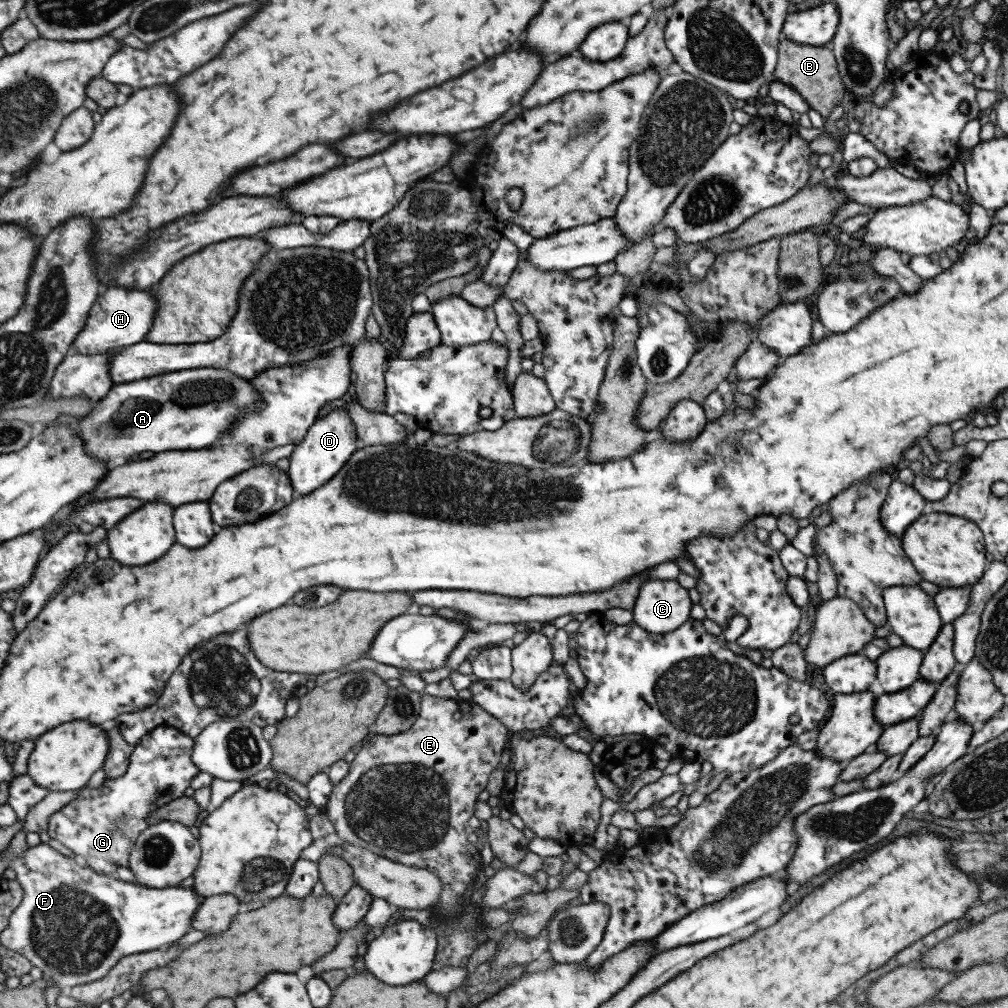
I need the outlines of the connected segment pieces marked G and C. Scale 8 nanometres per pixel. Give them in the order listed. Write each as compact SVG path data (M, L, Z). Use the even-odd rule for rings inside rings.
M157 726L145 735L146 736L140 738L140 742L136 744L132 755L130 755L127 771L121 777L106 777L106 780L104 780L104 782L96 788L83 787L83 789L79 789L79 793L68 804L66 804L66 806L63 806L60 808L60 810L57 810L54 814L51 814L48 817L47 833L49 834L49 838L54 838L54 840L58 840L58 842L64 844L66 848L70 848L74 854L78 854L76 859L79 859L81 862L86 860L87 867L95 870L98 874L115 876L118 866L124 866L124 868L129 866L130 853L132 852L132 849L138 840L138 836L140 836L140 833L145 828L149 827L149 822L147 821L149 815L153 814L155 809L160 808L161 806L164 806L165 804L168 804L169 802L172 802L181 796L184 796L184 790L190 786L192 778L194 778L194 776L198 774L198 771L200 771L191 759L192 752L194 752L194 744L196 743L194 743L194 739L182 734L181 730L178 730L174 727Z
M650 580L642 585L634 602L634 622L650 633L672 632L691 619L694 606L684 588L676 580Z

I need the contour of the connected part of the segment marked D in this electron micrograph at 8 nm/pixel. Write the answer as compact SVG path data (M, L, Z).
M335 408L328 415L316 418L300 444L294 447L289 456L287 470L294 497L310 494L325 485L348 462L348 459L360 448L357 430L353 418L345 408Z

